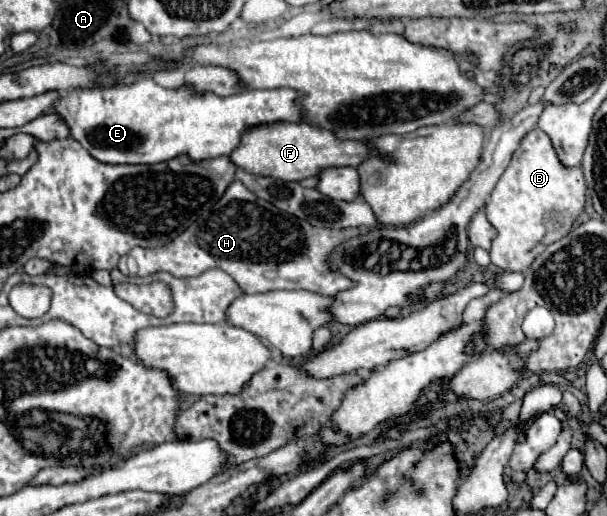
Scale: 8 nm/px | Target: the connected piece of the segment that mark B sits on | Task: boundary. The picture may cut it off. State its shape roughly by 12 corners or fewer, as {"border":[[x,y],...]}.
{"border":[[530,131],[486,203],[502,271],[526,271],[586,207],[580,167]]}

